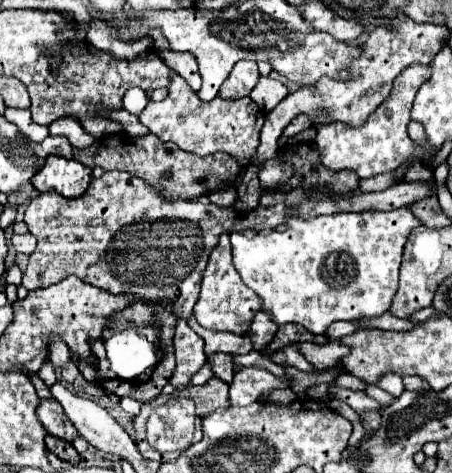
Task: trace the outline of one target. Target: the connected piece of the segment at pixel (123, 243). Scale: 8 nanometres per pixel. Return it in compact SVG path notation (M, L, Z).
M108 171L100 179L92 179L86 193L76 199L48 191L40 193L28 205L24 223L28 225L28 233L38 239L38 245L30 255L22 285L34 291L58 283L68 275L76 275L84 283L106 289L112 295L178 303L182 319L188 319L198 301L202 273L220 233L244 231L248 227L256 231L274 229L292 217L306 219L336 211L390 211L412 205L428 195L430 187L426 183L400 181L380 193L356 193L344 199L304 199L296 207L286 207L282 201L274 207L258 207L246 217L240 217L232 207L218 207L204 199L164 201L142 179L122 171Z

